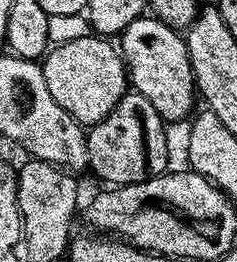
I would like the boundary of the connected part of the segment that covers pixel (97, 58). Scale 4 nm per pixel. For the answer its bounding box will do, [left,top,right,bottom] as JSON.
[43,35,129,127]

